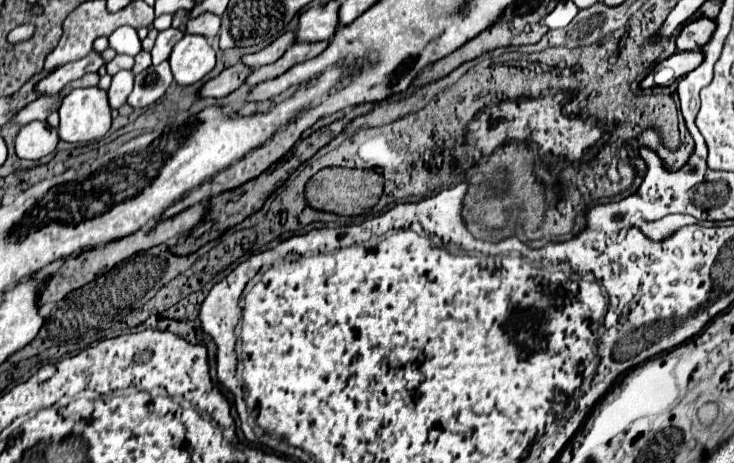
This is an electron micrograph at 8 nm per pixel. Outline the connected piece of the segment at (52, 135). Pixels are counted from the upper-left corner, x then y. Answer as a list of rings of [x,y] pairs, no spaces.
[[[31,122],[21,126],[19,134],[15,136],[15,154],[21,160],[41,160],[55,150],[57,142],[59,136],[55,128],[51,128],[47,122]]]

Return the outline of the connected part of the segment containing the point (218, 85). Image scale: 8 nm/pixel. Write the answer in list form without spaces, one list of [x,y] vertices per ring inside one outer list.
[[[235,64],[227,70],[223,70],[217,78],[209,80],[203,90],[201,96],[213,96],[213,98],[223,98],[227,94],[231,94],[233,90],[237,90],[241,84],[245,84],[247,76],[253,72],[253,68],[245,66],[245,64]]]

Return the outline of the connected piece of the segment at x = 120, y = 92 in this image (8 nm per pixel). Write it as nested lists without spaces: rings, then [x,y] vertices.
[[[127,70],[127,72],[117,72],[113,76],[113,82],[107,90],[107,98],[109,98],[109,106],[113,110],[121,108],[127,100],[127,96],[131,94],[131,84],[133,84],[133,72]]]

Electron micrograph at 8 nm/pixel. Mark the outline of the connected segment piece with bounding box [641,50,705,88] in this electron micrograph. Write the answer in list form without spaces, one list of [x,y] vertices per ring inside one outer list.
[[[691,50],[691,52],[675,52],[671,58],[657,62],[653,70],[647,74],[647,78],[641,82],[641,88],[651,88],[651,86],[671,86],[675,80],[681,76],[689,74],[703,62],[703,52],[701,50]]]

